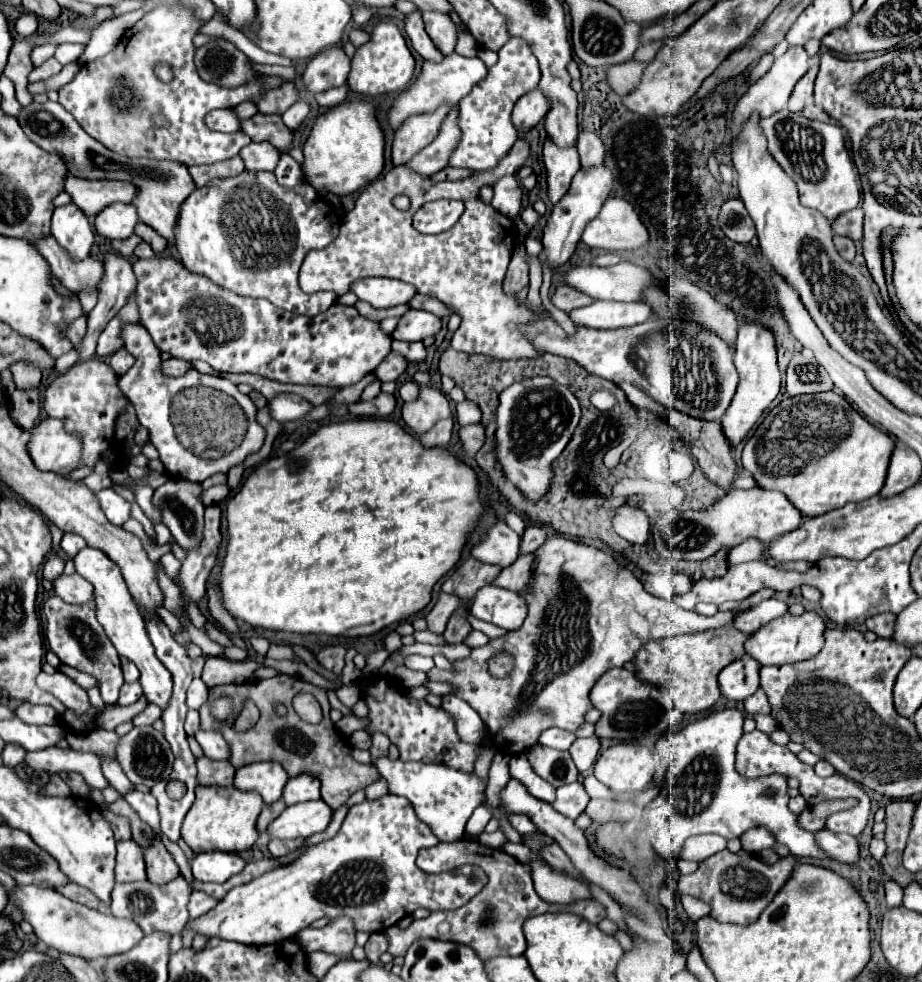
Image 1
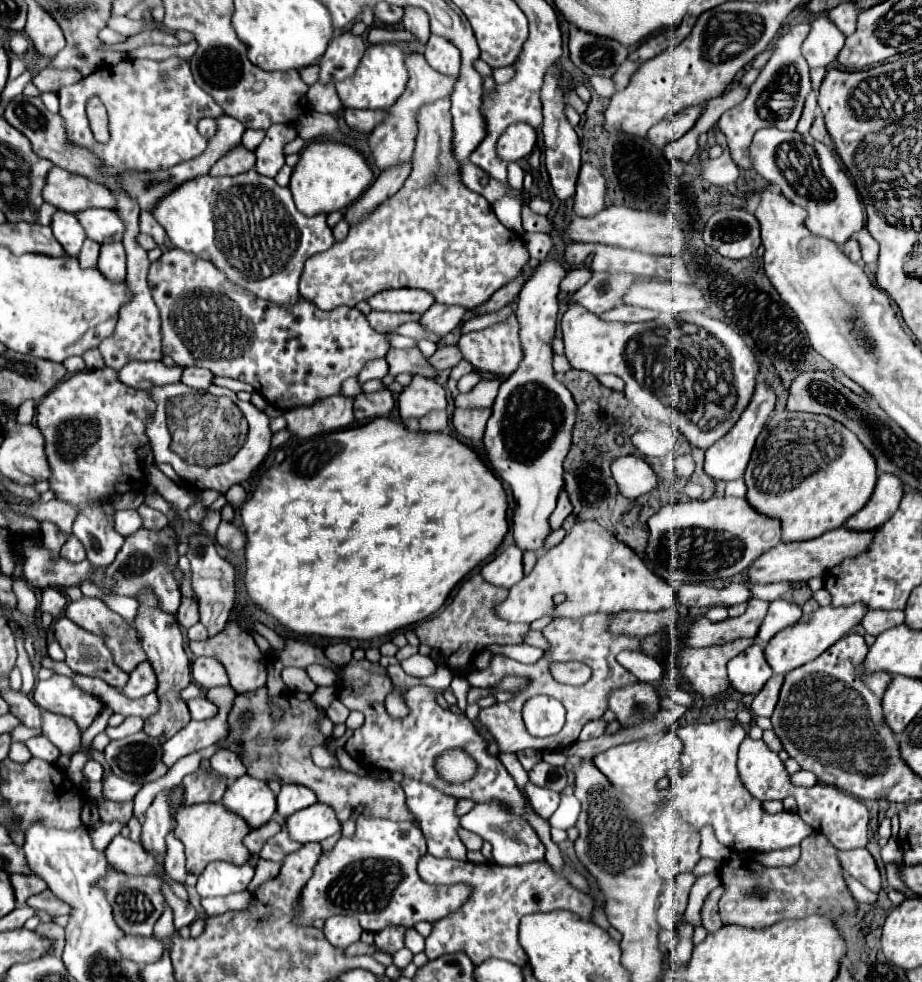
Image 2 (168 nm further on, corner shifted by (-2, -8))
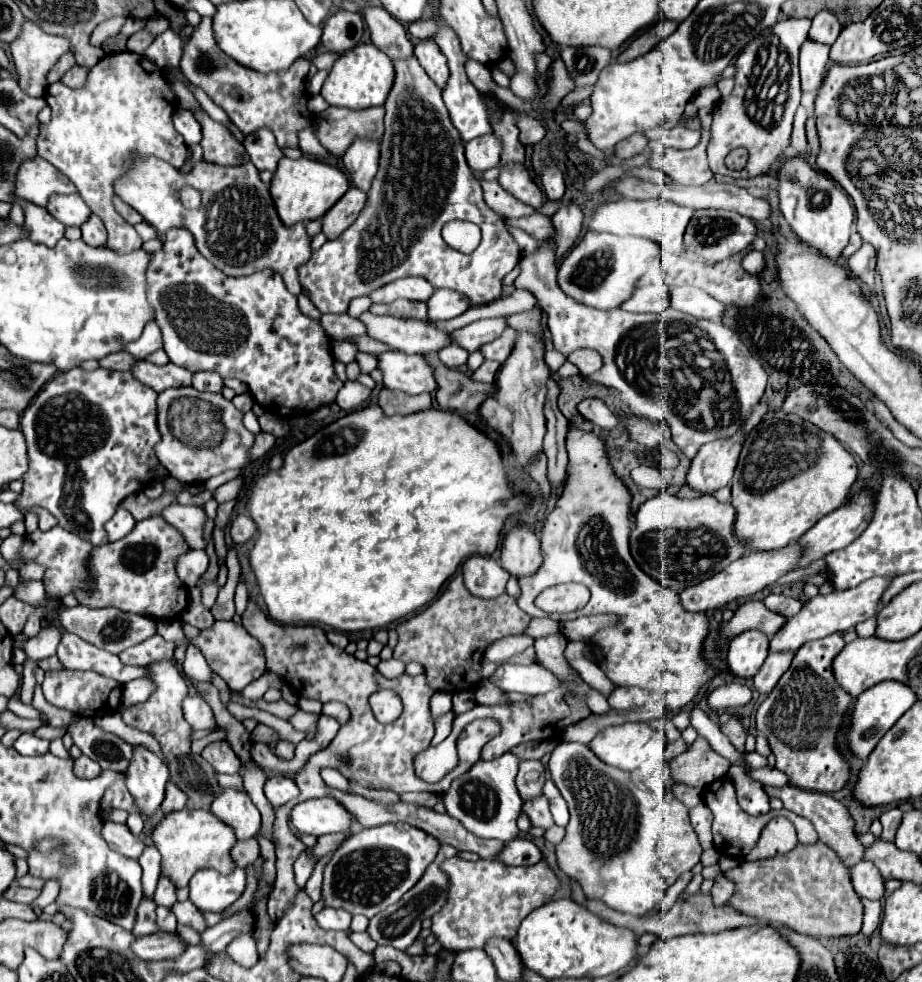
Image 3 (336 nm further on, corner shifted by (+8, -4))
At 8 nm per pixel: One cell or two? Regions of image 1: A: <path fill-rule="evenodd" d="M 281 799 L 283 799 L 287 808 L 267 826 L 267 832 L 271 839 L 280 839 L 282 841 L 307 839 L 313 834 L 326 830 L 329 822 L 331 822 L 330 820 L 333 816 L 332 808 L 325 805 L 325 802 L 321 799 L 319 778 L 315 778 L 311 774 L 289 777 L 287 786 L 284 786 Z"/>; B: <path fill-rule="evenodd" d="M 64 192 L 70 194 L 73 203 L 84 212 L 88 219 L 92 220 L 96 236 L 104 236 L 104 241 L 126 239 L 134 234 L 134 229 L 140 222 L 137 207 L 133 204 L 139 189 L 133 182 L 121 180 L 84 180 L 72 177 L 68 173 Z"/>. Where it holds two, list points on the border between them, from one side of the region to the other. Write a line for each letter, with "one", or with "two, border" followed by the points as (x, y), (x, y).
A: two, border (320, 799), (293, 803), (287, 806)
B: two, border (132, 203), (114, 202), (92, 220)

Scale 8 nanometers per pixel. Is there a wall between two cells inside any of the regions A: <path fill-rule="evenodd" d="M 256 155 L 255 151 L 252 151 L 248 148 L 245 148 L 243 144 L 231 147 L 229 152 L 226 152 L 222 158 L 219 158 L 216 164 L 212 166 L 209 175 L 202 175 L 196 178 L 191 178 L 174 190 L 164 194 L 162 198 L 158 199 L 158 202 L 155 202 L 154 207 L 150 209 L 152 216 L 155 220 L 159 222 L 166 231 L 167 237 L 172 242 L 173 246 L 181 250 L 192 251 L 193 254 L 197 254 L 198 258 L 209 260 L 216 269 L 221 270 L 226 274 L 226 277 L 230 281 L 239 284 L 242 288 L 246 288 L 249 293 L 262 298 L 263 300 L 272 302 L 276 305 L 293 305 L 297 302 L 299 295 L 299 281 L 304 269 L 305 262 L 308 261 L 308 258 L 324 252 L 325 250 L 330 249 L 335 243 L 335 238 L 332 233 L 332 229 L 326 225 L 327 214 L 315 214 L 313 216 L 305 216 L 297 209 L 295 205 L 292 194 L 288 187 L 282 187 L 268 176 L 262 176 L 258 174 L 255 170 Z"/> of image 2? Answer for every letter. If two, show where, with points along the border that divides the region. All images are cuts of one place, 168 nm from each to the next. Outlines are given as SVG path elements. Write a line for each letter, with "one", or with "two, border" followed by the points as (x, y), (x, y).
A: two, border (254, 169), (250, 168), (235, 175), (209, 175)

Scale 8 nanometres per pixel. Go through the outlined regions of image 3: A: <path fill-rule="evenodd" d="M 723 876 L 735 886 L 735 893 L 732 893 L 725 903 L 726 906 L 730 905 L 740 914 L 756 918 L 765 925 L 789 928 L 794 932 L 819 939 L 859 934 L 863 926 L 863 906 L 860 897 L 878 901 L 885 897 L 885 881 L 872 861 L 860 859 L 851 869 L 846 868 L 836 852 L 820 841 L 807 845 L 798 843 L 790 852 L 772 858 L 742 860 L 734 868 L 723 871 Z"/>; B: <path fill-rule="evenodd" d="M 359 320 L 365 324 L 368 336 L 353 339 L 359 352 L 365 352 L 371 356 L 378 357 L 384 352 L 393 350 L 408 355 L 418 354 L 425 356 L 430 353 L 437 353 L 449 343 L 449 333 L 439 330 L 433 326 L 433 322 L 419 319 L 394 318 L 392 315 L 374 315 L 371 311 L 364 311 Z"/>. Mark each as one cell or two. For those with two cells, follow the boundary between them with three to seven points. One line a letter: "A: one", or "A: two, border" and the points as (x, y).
A: two, border (849, 869), (848, 873), (852, 889), (859, 897)
B: two, border (368, 337), (382, 341), (393, 349)

